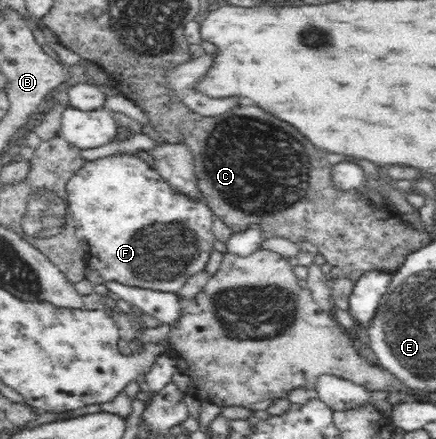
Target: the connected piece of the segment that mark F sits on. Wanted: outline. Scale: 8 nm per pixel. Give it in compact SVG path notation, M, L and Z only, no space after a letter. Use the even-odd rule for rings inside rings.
M120 154L99 158L91 162L87 161L85 166L75 172L69 179L65 187L68 194L67 210L73 215L74 235L80 247L84 250L84 258L88 266L95 268L106 281L117 282L129 287L175 293L177 290L181 290L181 286L183 286L191 276L195 276L197 272L205 270L205 264L207 264L207 260L209 260L209 256L211 256L211 250L215 250L213 248L215 236L212 232L214 212L209 209L204 201L195 201L195 199L191 199L174 191L169 186L169 183L165 182L165 180L159 176L159 173L155 172L147 162L144 162L137 155Z

